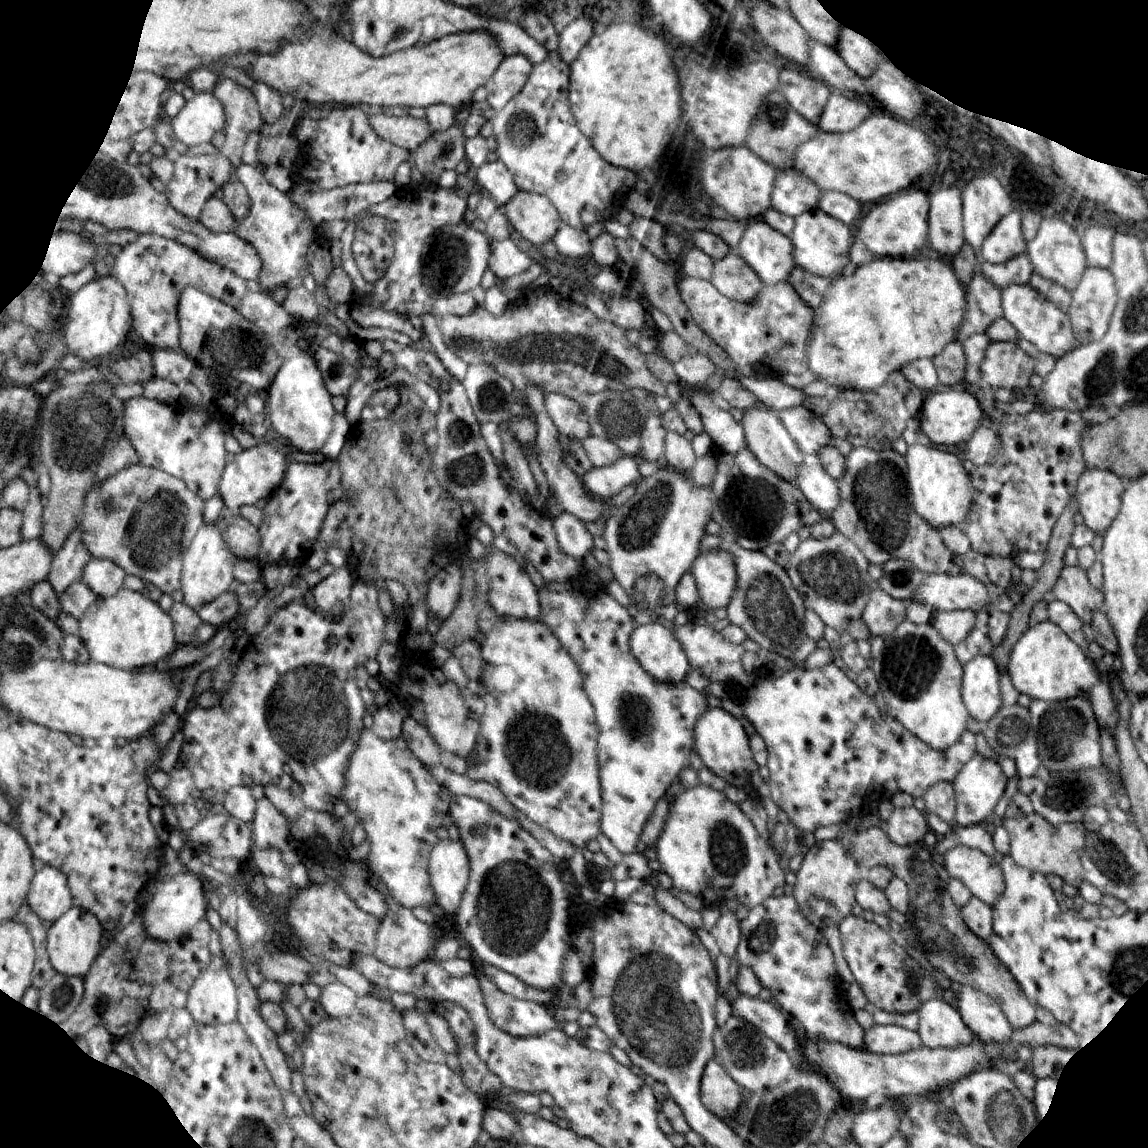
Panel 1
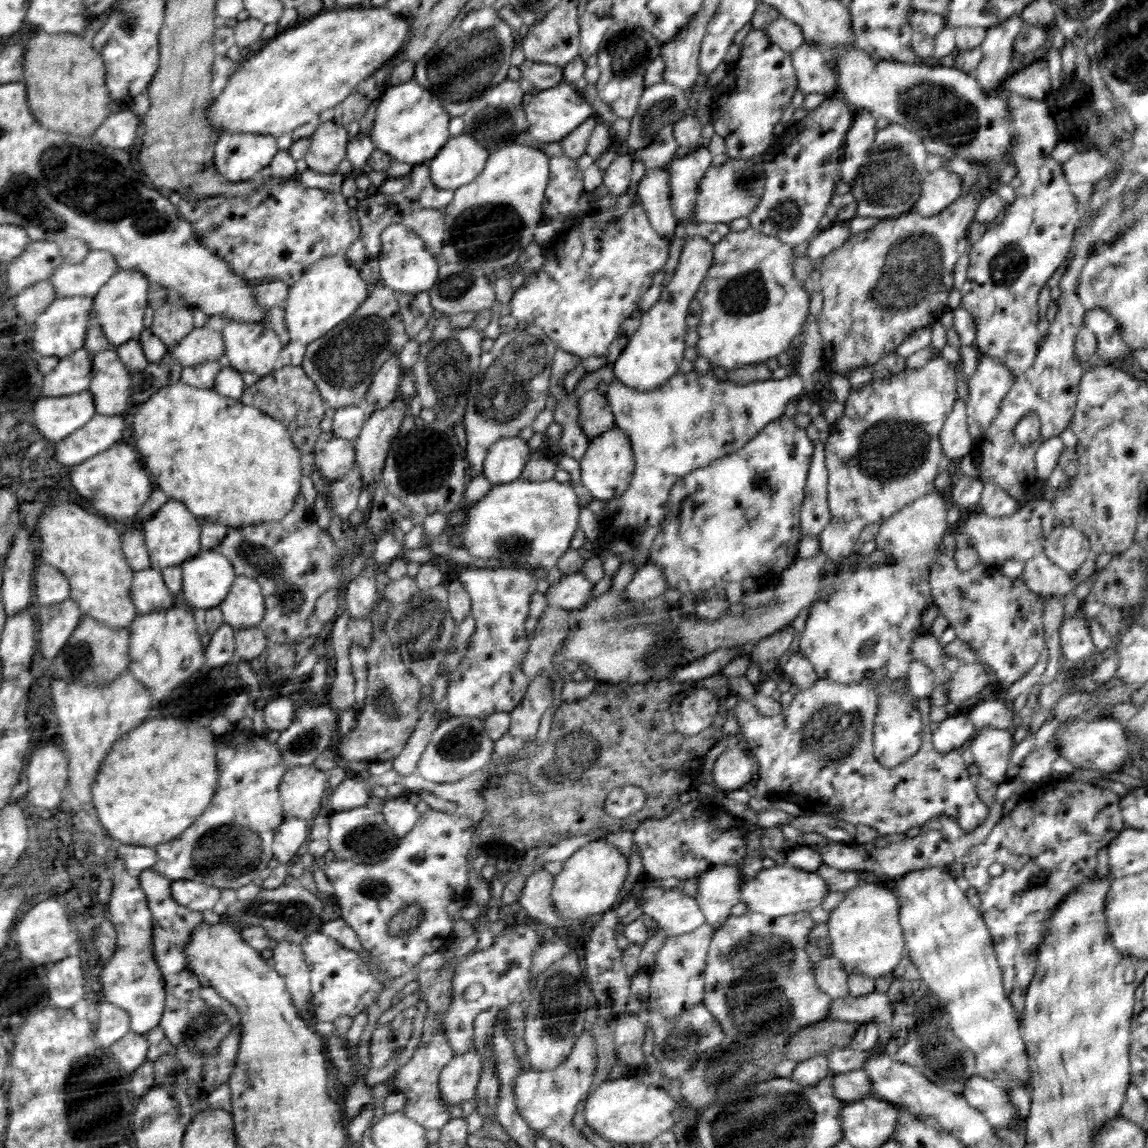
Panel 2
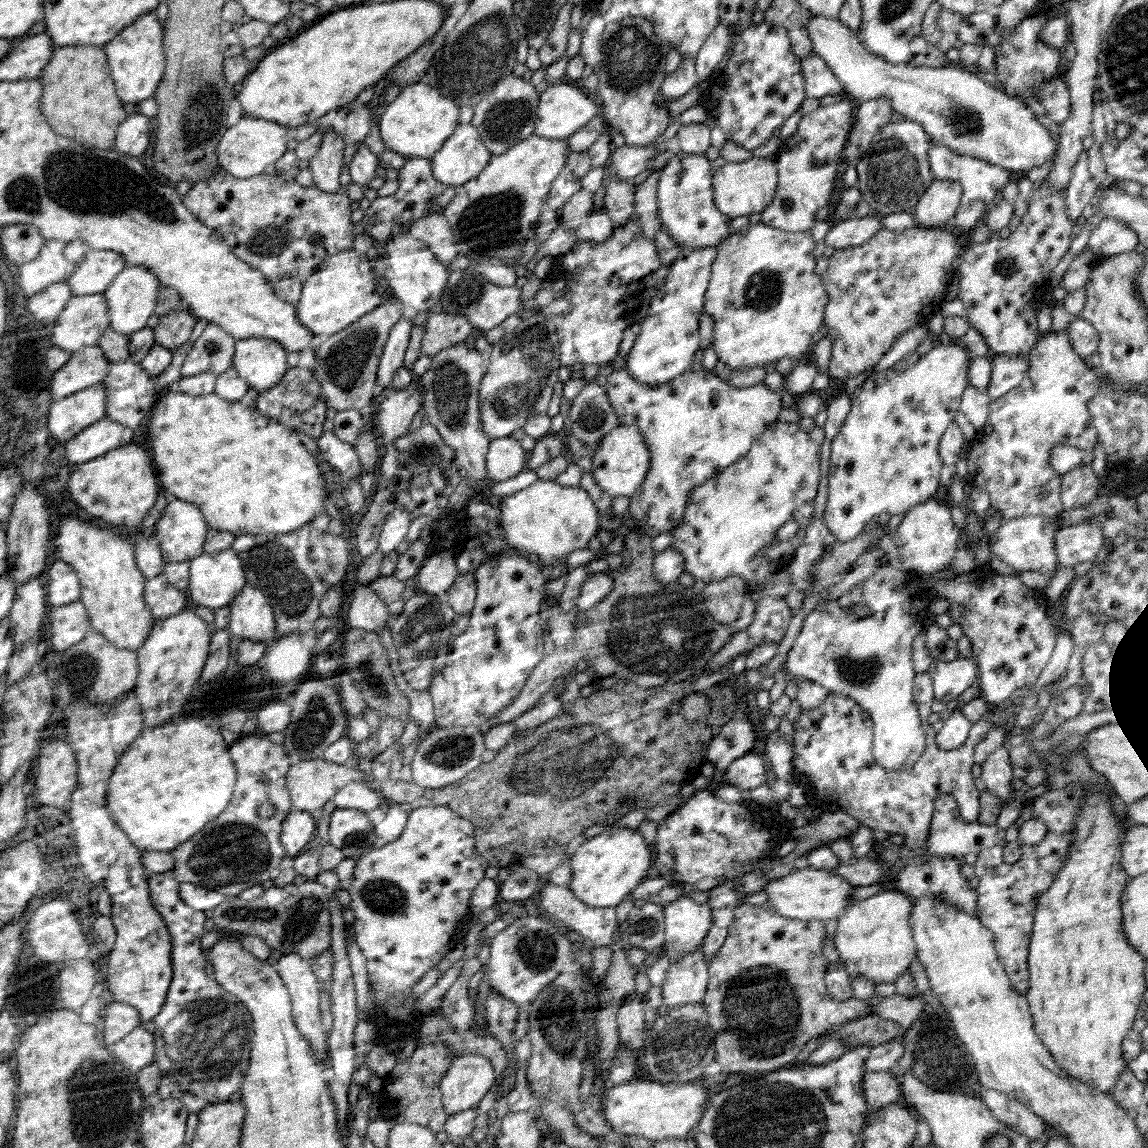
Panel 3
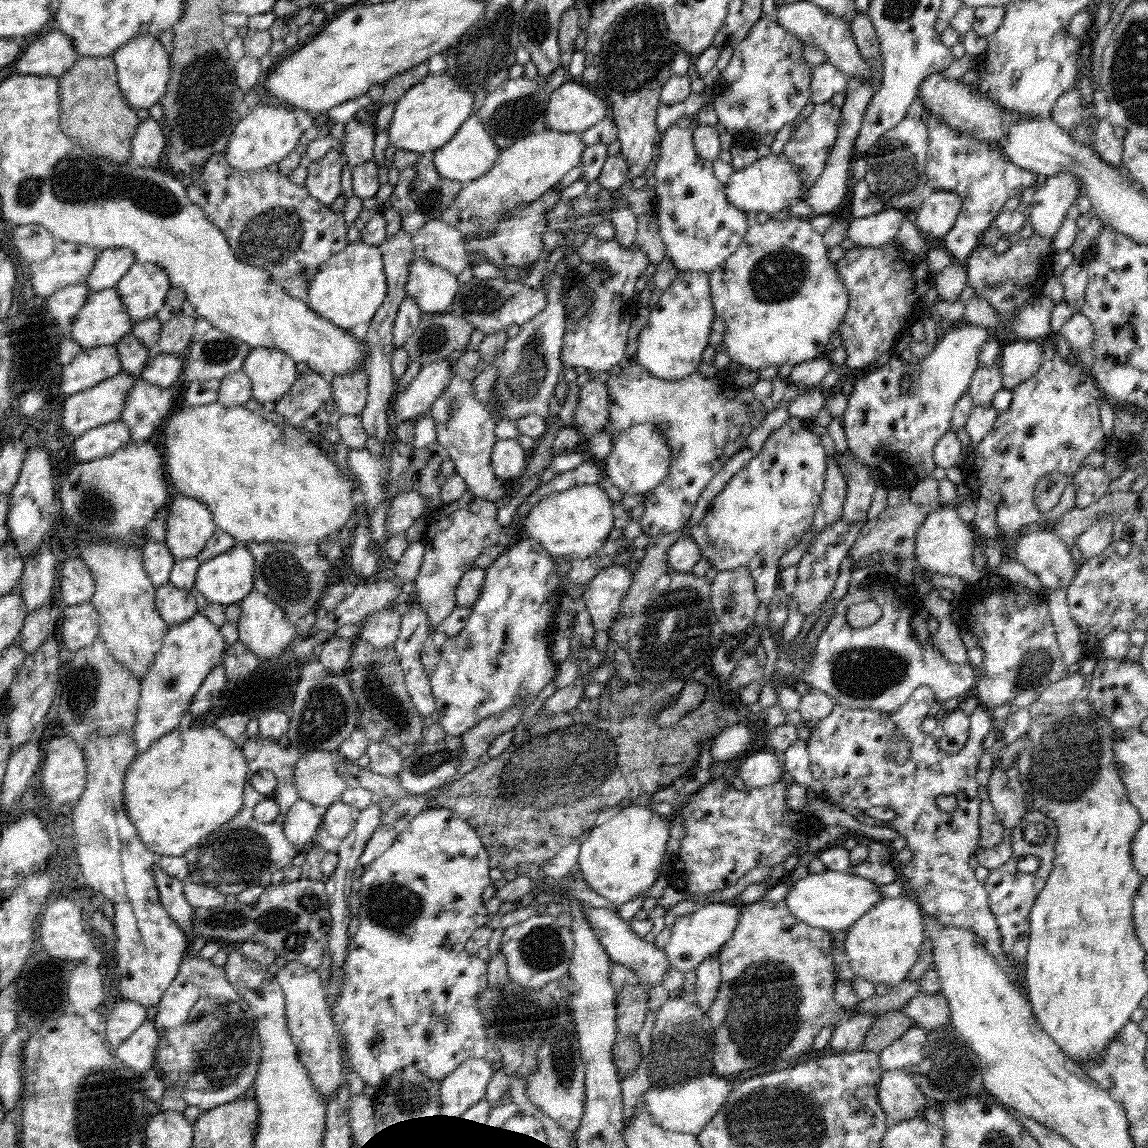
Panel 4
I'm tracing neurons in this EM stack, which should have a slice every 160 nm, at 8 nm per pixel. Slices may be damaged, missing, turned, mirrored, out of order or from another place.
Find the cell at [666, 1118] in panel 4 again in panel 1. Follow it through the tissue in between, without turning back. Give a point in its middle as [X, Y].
[96, 322]

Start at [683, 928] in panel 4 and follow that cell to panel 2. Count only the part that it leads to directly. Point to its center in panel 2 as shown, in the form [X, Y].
[677, 913]

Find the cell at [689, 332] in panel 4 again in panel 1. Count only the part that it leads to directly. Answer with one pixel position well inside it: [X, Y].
[723, 746]

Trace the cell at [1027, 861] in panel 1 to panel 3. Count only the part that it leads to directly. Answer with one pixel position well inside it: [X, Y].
[557, 43]

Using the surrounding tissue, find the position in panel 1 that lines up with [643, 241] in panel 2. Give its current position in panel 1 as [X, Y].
[822, 807]

